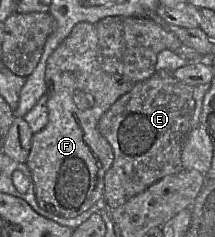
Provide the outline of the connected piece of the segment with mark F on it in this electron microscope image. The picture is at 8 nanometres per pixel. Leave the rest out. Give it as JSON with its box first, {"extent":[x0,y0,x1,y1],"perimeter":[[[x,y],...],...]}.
{"extent":[26,22,136,218],"perimeter":[[[89,22],[77,23],[73,27],[70,34],[58,45],[58,47],[49,56],[46,63],[45,82],[47,85],[48,95],[47,102],[48,122],[42,130],[35,134],[33,133],[31,149],[26,164],[32,174],[35,198],[39,206],[52,214],[62,216],[64,218],[72,218],[85,212],[86,210],[91,208],[96,202],[103,199],[104,176],[106,171],[110,168],[110,166],[113,163],[114,153],[111,145],[100,134],[98,129],[98,122],[102,115],[112,106],[112,104],[122,95],[129,92],[136,83],[132,82],[129,79],[125,79],[122,76],[109,74],[101,68],[98,62],[98,35],[96,31],[96,26],[95,24]]]}

